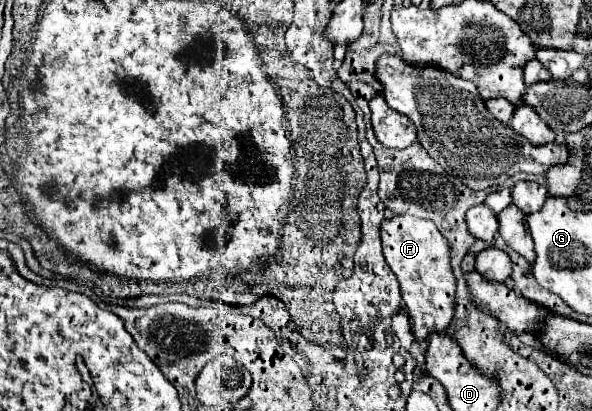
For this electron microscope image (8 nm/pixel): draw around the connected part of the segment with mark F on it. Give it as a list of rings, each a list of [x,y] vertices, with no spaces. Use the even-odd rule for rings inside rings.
[[[393,216],[381,224],[381,240],[383,254],[401,284],[401,296],[407,306],[407,314],[411,318],[411,332],[417,340],[427,340],[435,332],[443,332],[453,318],[453,296],[455,296],[455,276],[451,272],[449,262],[449,242],[437,230],[431,220],[415,218],[415,216]]]

